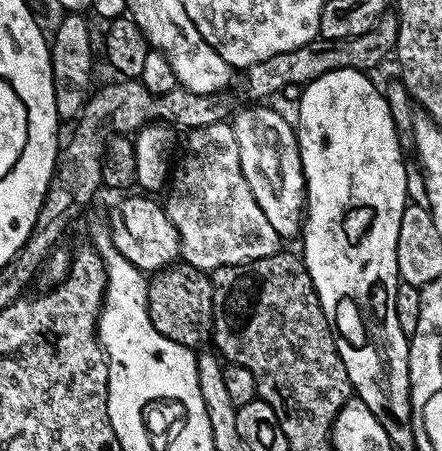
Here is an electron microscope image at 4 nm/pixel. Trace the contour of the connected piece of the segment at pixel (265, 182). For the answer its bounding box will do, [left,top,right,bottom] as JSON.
[229,103,305,239]

